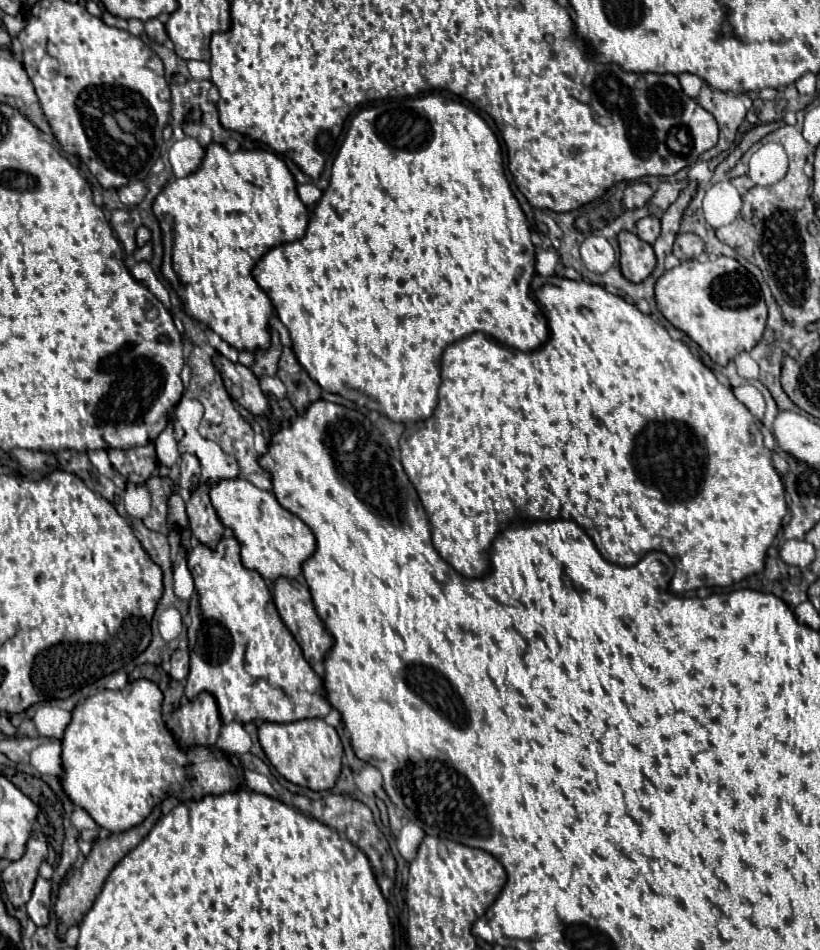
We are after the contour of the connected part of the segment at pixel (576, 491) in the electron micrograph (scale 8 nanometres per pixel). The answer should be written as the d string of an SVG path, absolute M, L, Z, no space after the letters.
M534 275L530 289L534 289L534 297L548 319L548 341L528 353L498 345L484 333L472 333L454 341L442 355L442 385L434 415L402 433L399 442L402 465L424 505L432 541L440 557L466 577L482 577L488 569L488 549L506 521L550 521L568 517L590 535L606 561L620 567L636 565L648 551L666 551L678 561L678 571L670 585L670 591L678 595L698 587L732 585L748 575L760 573L764 569L766 549L772 545L786 515L784 485L772 465L772 451L762 443L762 423L734 397L732 389L724 387L716 375L692 355L686 343L674 341L662 325L652 321L650 315L644 315L634 303L606 291L602 285L558 275Z

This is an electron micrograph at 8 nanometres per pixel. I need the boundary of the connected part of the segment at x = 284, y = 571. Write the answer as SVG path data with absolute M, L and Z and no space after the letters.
M220 479L210 489L210 501L224 523L240 543L242 565L258 571L264 579L288 577L294 579L302 573L302 563L314 553L316 541L304 521L290 511L282 509L270 491L258 489L246 479Z

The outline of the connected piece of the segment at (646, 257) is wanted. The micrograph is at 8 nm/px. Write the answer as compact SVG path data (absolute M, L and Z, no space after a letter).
M622 231L620 241L620 269L626 279L632 283L642 283L656 267L654 249L644 243L636 233Z

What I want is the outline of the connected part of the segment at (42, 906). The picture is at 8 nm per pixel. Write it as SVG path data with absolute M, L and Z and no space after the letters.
M38 877L34 891L32 891L32 897L26 903L28 915L36 925L46 925L50 919L50 889L52 889L50 883L46 879Z

